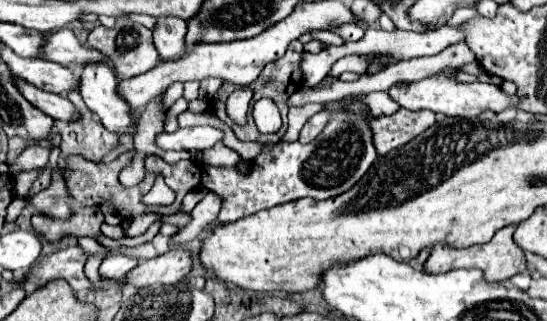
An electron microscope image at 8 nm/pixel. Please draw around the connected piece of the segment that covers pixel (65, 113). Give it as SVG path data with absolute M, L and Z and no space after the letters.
M18 79L16 85L20 87L22 95L34 107L38 107L42 113L50 115L52 119L60 119L60 121L78 121L80 119L80 113L70 103L68 97L62 97L62 95L56 95L56 93L48 93L48 91L40 91L38 87L32 87L30 83L26 83L22 79Z

